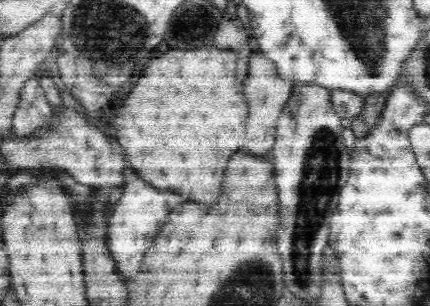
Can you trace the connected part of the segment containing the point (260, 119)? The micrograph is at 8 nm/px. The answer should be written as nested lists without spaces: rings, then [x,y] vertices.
[[[254,51],[251,54],[247,80],[242,82],[244,98],[248,100],[248,106],[250,106],[250,114],[246,118],[246,134],[250,138],[246,148],[250,154],[254,154],[254,156],[270,154],[276,140],[277,120],[282,115],[290,95],[293,93],[293,85],[293,81],[284,80],[278,75],[276,65],[262,52]]]

